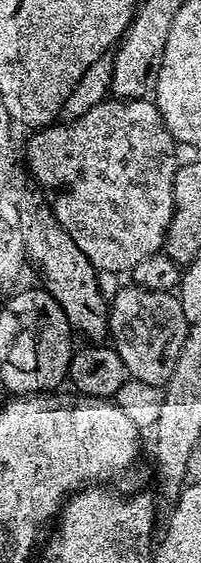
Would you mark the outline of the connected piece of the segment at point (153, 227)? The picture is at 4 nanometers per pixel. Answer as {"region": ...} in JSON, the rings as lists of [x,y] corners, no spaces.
{"region":[[[132,98],[130,100],[108,100],[106,102],[102,102],[101,104],[97,104],[93,108],[89,108],[89,112],[85,112],[85,116],[64,121],[62,124],[64,126],[59,126],[60,124],[45,126],[36,129],[34,133],[32,133],[35,135],[33,135],[32,138],[27,142],[27,166],[29,169],[31,169],[32,176],[40,182],[36,182],[40,187],[48,188],[47,186],[52,186],[52,188],[56,190],[55,198],[53,194],[53,205],[55,208],[55,215],[57,216],[57,220],[61,225],[63,225],[65,232],[69,232],[69,236],[73,236],[73,240],[77,244],[77,248],[81,248],[81,252],[85,252],[87,259],[89,259],[89,261],[95,265],[96,271],[104,272],[103,270],[108,270],[108,272],[111,274],[117,273],[118,270],[123,270],[123,272],[130,272],[137,264],[141,264],[141,260],[145,260],[145,256],[153,256],[154,254],[160,253],[163,248],[163,241],[167,239],[167,229],[171,223],[173,208],[175,207],[173,204],[173,176],[175,175],[175,168],[177,165],[177,159],[175,159],[175,149],[177,149],[177,143],[175,139],[172,138],[169,132],[169,128],[166,127],[165,120],[162,119],[162,114],[158,110],[155,102],[148,100],[147,98]]]}

